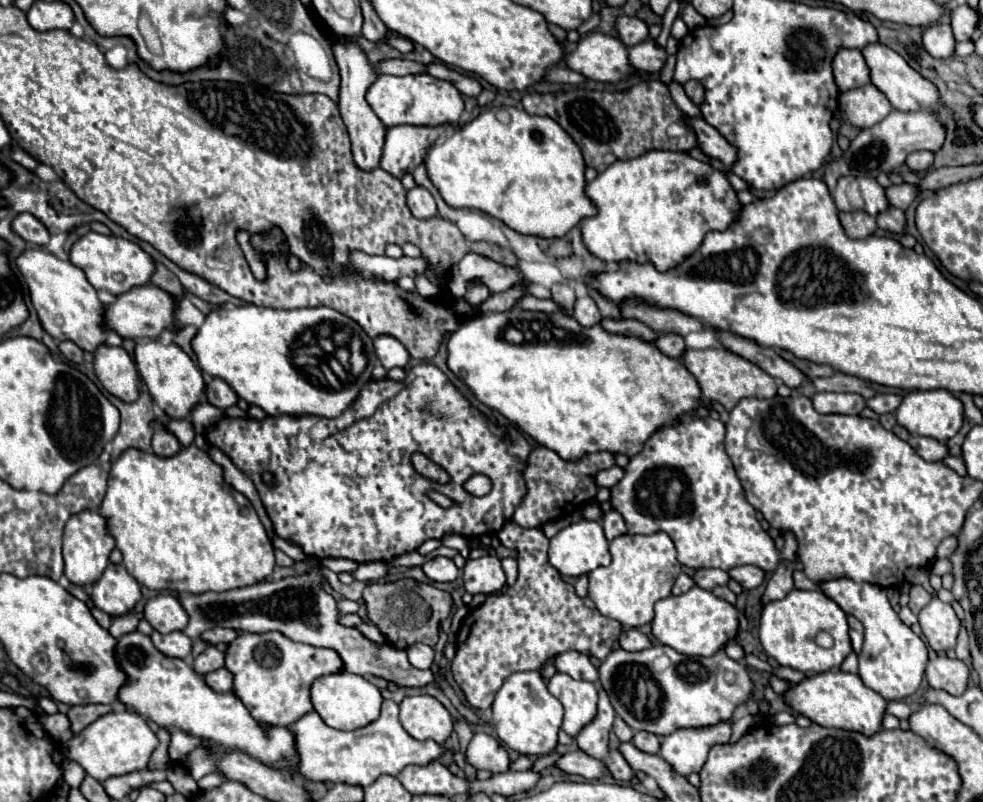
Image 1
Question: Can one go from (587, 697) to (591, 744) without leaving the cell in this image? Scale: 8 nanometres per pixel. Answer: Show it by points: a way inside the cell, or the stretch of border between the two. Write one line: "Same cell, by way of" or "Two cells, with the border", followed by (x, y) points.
Two cells, with the border (574, 738), (589, 723), (596, 719), (599, 692), (595, 683)

